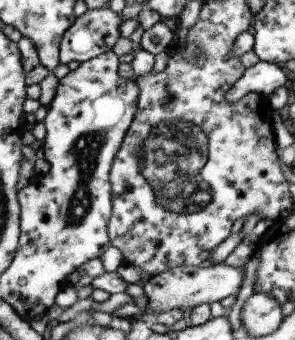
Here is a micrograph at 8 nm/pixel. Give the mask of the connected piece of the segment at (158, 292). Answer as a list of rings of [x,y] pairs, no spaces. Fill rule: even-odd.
[[[215,264],[208,268],[181,266],[165,273],[151,276],[151,279],[143,286],[148,298],[149,312],[165,313],[172,309],[192,309],[197,305],[221,301],[229,295],[236,296],[241,291],[241,285],[245,281],[245,271],[229,265]]]

